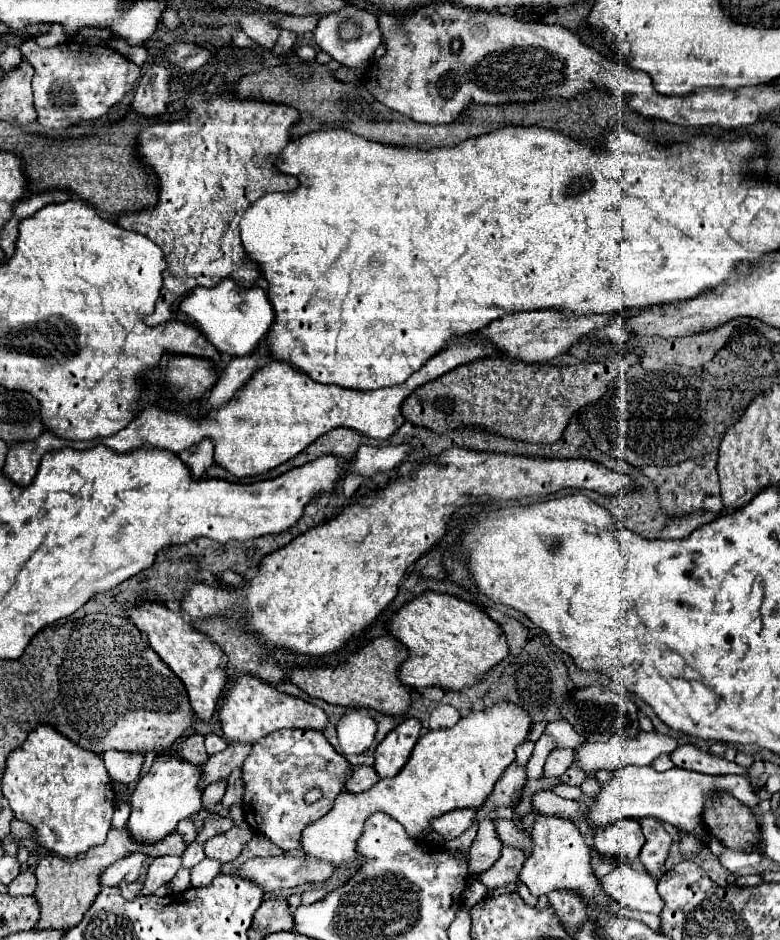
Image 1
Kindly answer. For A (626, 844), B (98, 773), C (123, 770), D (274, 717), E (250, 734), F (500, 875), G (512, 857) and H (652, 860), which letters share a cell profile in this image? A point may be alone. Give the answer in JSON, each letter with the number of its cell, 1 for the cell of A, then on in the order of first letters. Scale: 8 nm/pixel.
{"A":1,"B":2,"C":3,"D":4,"E":4,"F":5,"G":5,"H":6}

